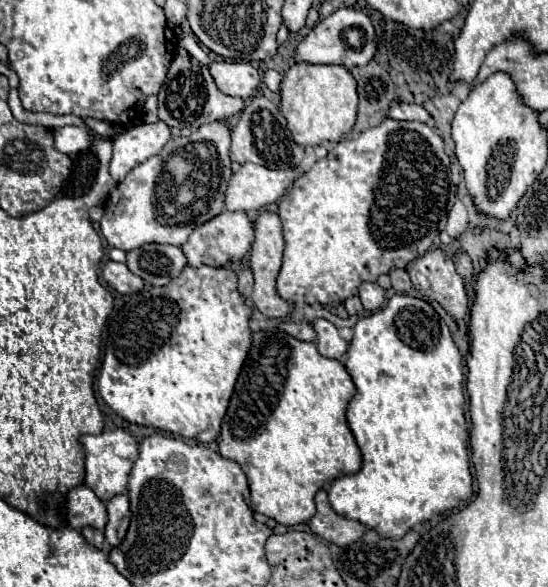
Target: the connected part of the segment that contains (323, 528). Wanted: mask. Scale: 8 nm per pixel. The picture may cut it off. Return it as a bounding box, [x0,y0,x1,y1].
[309,490,367,546]

